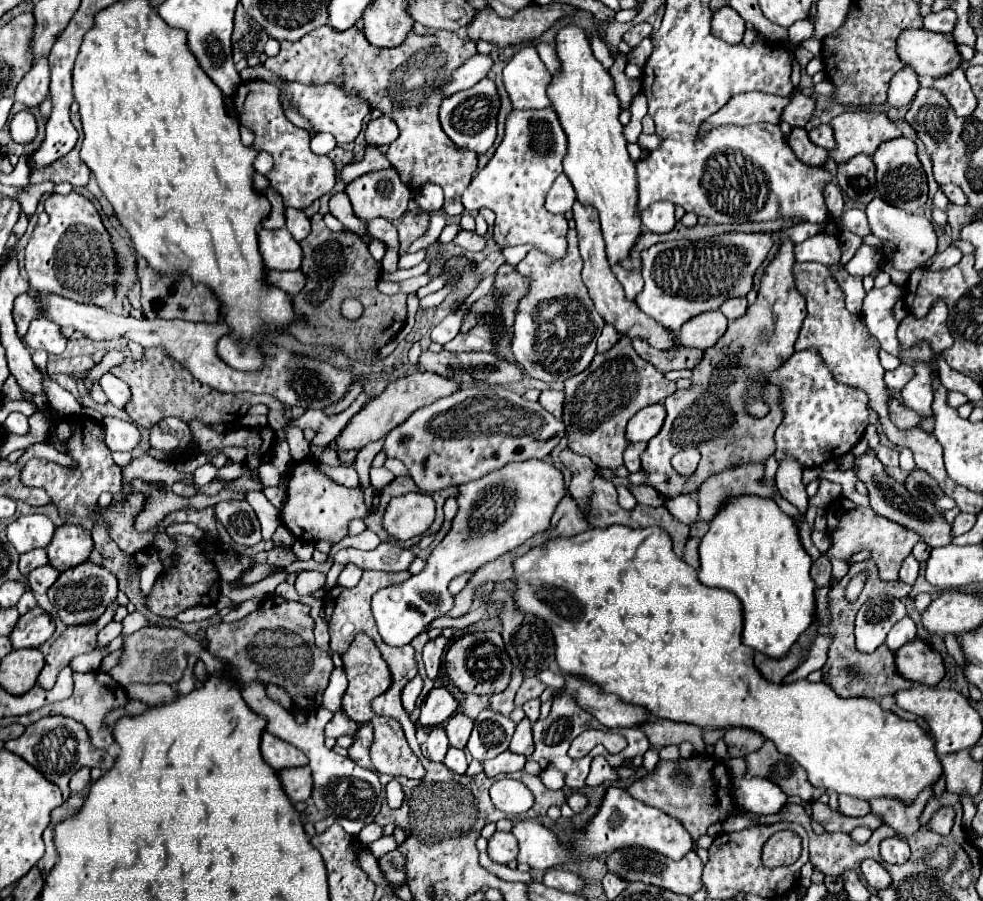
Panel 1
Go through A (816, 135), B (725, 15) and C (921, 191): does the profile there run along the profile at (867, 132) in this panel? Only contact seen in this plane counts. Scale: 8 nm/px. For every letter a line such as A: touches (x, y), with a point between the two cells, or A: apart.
A: touches (834, 137)
B: apart
C: touches (884, 141)

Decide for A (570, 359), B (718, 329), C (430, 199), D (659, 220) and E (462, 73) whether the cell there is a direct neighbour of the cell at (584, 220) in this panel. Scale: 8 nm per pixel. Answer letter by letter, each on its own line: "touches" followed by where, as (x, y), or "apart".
A: touches (584, 281)
B: touches (679, 338)
C: apart
D: apart
E: apart

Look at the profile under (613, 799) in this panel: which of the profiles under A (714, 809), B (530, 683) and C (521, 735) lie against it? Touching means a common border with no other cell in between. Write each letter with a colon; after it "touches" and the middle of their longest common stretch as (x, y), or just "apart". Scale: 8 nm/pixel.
A: touches (663, 811)
B: apart
C: apart

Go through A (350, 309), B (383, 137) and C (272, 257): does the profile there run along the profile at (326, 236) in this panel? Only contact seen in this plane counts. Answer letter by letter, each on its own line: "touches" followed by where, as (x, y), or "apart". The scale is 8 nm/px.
A: touches (349, 317)
B: apart
C: touches (301, 254)

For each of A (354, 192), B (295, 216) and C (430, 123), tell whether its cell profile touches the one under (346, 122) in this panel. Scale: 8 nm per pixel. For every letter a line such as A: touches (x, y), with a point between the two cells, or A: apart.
A: apart
B: apart
C: touches (333, 81)

